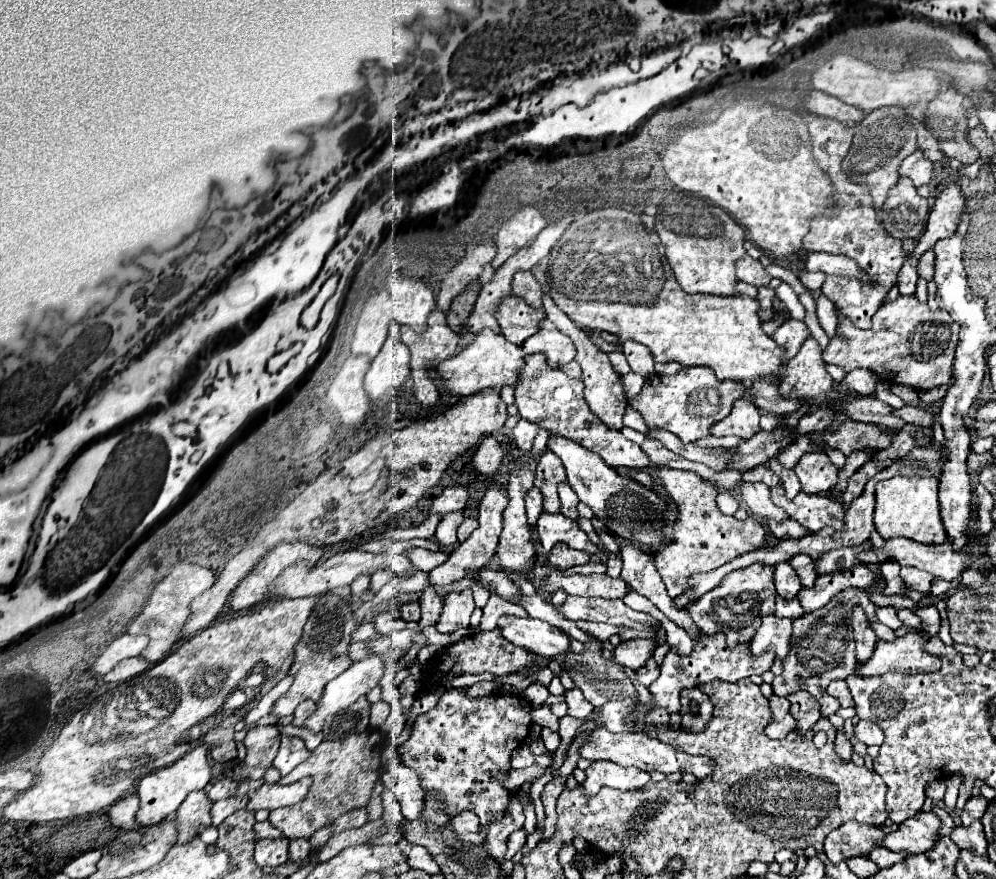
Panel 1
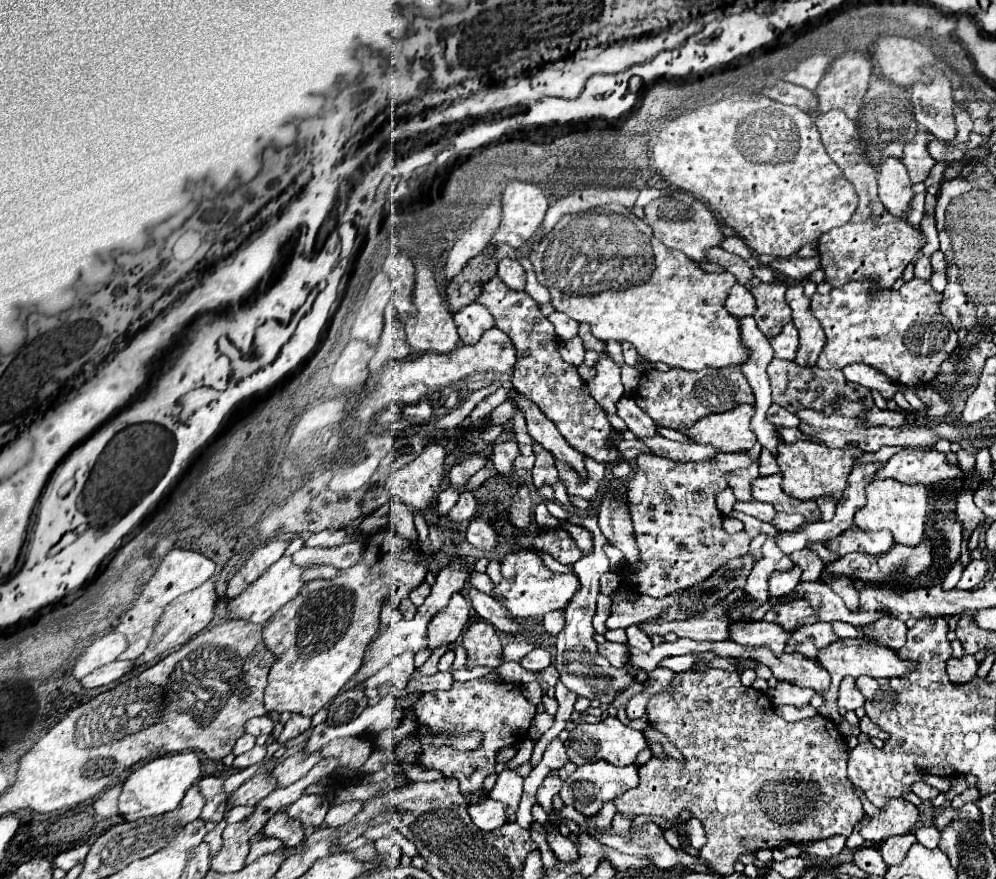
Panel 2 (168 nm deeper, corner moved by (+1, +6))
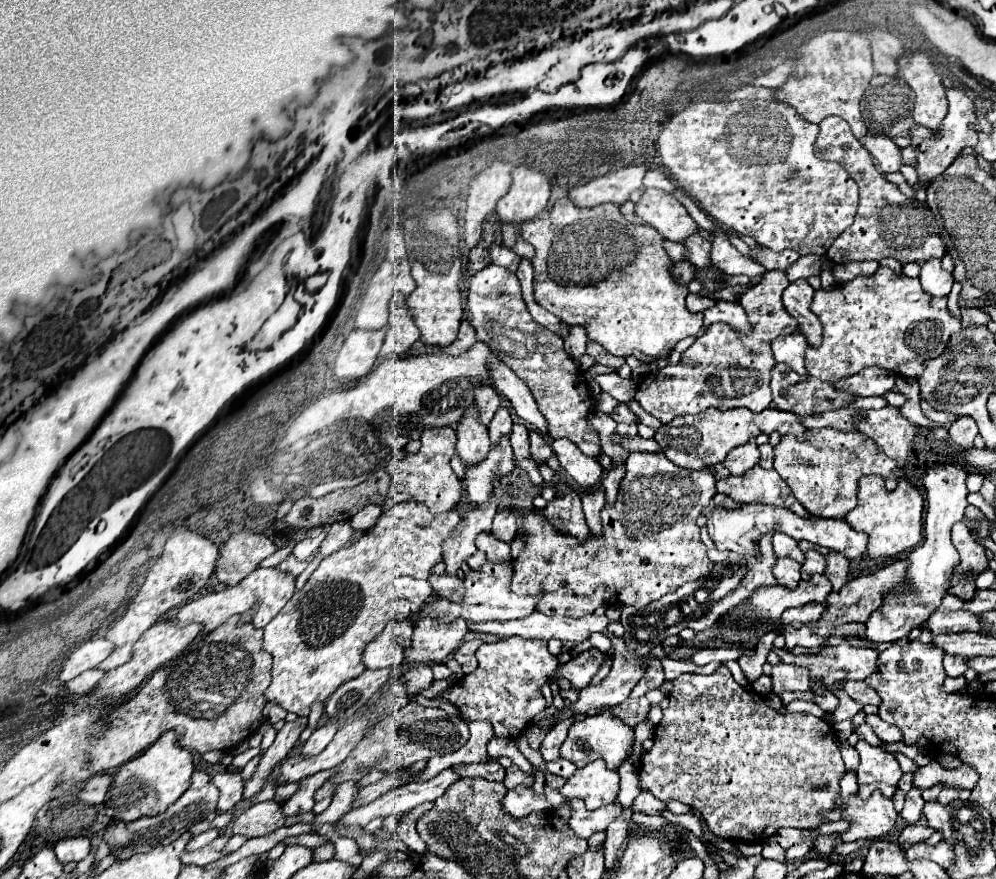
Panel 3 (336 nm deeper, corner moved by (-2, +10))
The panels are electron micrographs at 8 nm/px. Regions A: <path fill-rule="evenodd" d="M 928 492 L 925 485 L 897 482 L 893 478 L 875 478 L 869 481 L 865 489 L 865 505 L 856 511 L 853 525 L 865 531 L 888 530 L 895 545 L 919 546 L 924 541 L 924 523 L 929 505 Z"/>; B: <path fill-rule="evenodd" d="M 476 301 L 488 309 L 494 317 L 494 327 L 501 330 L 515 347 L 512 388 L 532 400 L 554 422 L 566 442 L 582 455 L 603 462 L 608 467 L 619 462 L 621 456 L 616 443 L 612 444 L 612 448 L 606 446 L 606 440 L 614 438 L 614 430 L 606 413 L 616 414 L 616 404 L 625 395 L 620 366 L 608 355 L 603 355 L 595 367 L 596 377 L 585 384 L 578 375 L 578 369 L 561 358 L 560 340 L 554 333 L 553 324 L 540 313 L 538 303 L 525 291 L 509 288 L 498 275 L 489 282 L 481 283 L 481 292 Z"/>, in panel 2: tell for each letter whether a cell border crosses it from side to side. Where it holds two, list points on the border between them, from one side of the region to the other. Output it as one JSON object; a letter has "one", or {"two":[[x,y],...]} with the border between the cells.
{"A":"one","B":{"two":[[587,384],[591,397],[605,413]]}}

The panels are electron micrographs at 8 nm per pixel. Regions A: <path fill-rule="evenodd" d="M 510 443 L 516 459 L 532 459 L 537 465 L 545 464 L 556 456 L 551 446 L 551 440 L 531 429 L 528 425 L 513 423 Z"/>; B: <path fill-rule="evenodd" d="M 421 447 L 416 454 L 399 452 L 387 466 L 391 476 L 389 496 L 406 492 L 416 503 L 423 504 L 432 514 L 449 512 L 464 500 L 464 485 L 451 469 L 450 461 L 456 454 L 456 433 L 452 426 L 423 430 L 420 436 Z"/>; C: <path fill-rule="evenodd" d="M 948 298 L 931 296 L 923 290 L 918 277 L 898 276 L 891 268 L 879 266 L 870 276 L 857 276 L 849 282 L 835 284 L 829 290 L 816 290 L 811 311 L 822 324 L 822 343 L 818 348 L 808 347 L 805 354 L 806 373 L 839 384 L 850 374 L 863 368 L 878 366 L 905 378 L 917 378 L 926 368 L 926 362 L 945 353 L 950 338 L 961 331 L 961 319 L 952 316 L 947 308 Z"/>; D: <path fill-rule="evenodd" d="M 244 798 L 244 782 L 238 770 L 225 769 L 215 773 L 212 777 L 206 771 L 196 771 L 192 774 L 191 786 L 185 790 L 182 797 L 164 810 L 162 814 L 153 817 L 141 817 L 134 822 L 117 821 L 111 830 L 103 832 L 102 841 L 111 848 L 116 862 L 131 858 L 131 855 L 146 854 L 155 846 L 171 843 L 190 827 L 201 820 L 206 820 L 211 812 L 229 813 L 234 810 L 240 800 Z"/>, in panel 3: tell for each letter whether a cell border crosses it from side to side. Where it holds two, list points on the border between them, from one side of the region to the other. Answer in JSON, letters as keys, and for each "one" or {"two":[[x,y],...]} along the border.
{"A":{"two":[[531,429],[528,434],[531,458]]},"B":"one","C":"one","D":{"two":[[211,777],[210,781],[218,790],[216,810]]}}

